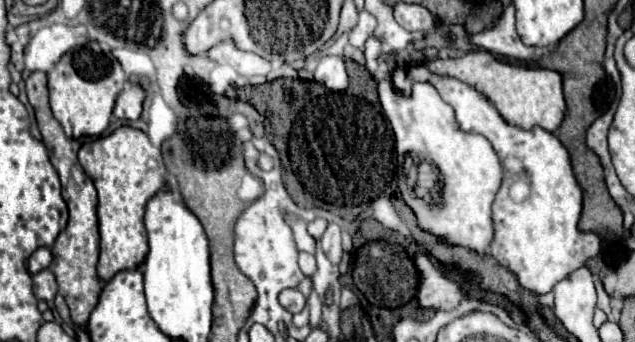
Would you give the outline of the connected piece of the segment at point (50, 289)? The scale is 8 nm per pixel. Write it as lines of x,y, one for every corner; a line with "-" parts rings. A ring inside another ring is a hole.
41,270
39,274
33,276
33,290
35,290
35,296
39,300
53,302
55,294
57,294
57,280
55,280
55,276
49,270

